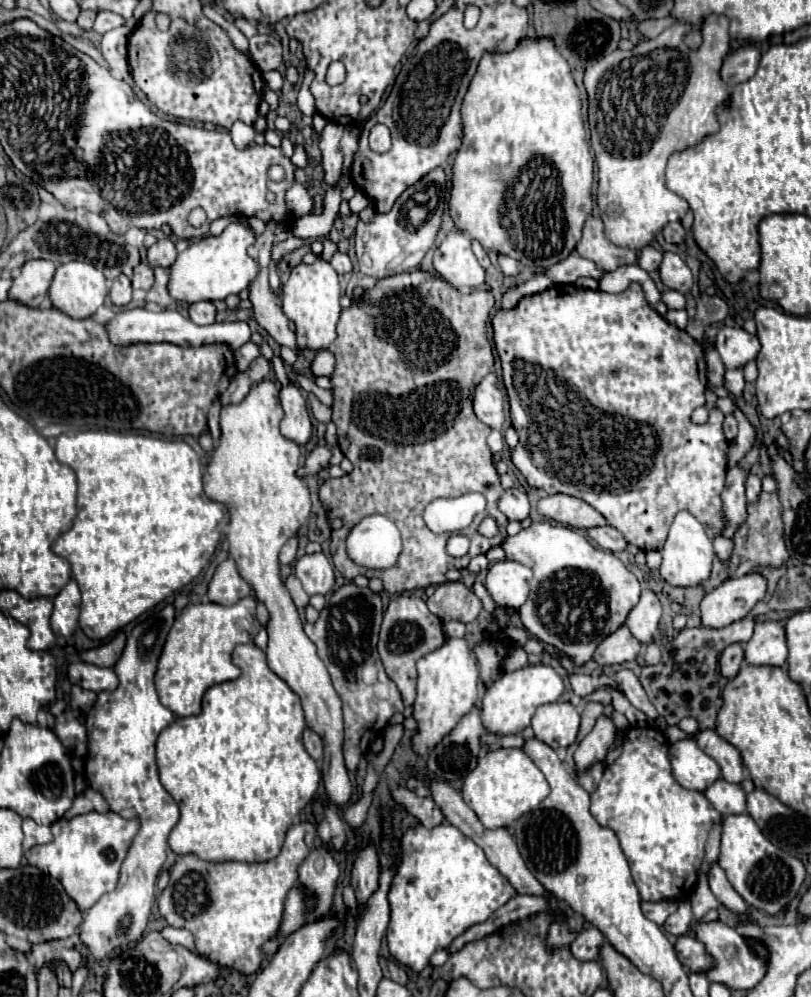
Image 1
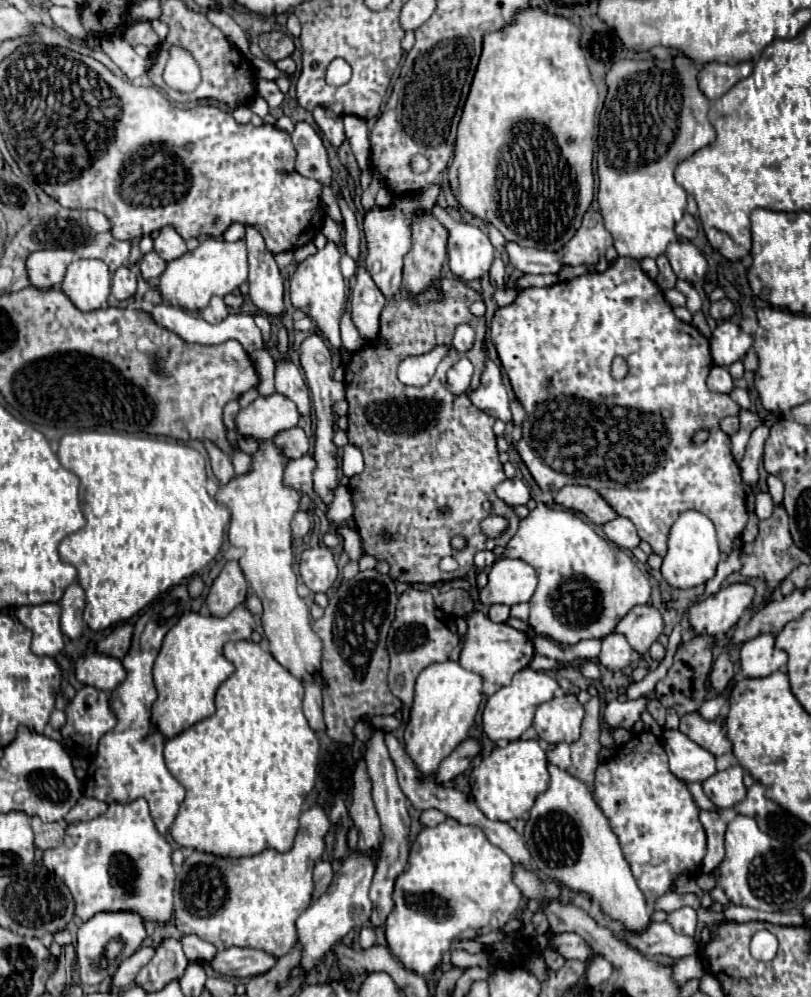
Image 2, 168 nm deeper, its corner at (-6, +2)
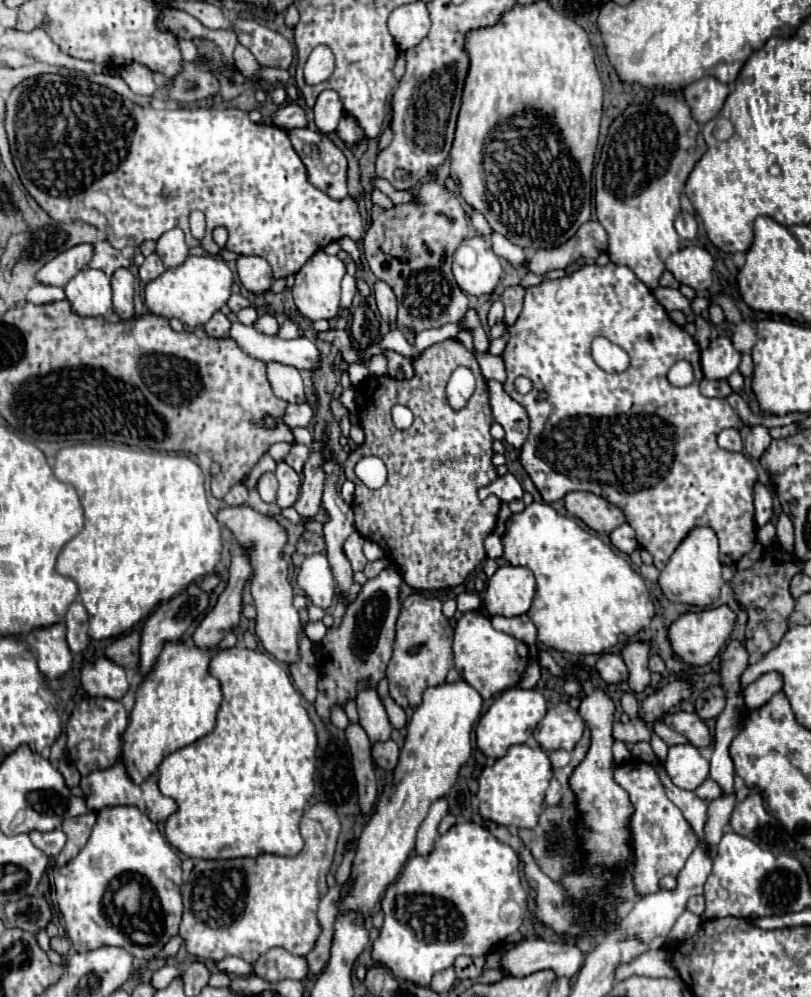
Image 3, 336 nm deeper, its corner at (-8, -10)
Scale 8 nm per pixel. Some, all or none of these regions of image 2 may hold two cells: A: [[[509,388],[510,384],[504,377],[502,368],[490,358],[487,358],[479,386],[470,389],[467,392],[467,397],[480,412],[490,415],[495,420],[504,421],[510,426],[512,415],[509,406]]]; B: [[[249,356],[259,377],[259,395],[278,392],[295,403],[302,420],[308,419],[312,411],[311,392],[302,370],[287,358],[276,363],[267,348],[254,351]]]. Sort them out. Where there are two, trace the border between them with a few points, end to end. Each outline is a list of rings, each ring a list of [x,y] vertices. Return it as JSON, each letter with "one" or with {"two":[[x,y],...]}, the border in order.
{"A":"one","B":{"two":[[276,363],[274,365],[275,391]]}}

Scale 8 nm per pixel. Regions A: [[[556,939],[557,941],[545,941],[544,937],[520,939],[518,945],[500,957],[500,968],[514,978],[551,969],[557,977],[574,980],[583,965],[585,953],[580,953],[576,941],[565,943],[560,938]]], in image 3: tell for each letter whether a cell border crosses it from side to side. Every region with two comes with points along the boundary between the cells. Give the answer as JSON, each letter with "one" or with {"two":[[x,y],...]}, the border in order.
{"A":"one"}

